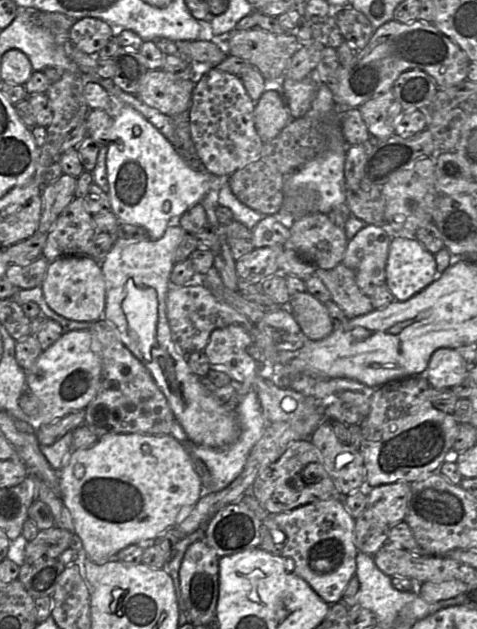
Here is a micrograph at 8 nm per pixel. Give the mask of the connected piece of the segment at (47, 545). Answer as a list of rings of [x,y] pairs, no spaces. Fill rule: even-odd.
[[[57,527],[40,530],[34,539],[26,542],[24,560],[57,558],[73,543],[74,533],[68,530]]]

